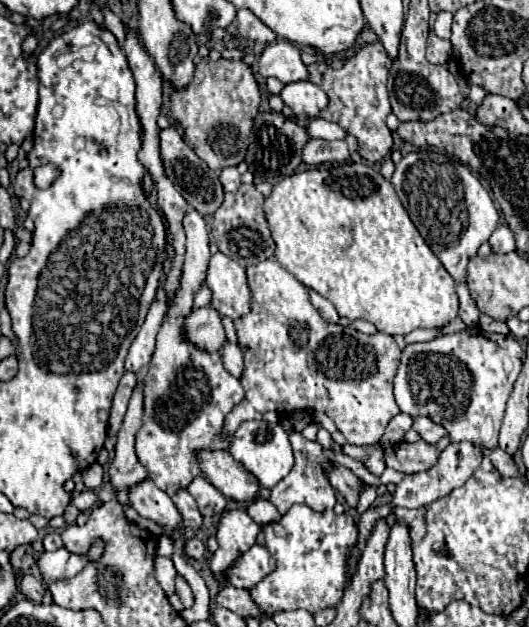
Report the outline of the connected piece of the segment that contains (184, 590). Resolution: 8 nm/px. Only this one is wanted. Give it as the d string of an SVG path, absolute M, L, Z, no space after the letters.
M182 576L176 578L176 592L178 592L184 608L192 608L192 604L194 604L194 594L192 594L190 586L186 584L186 580L184 580Z

